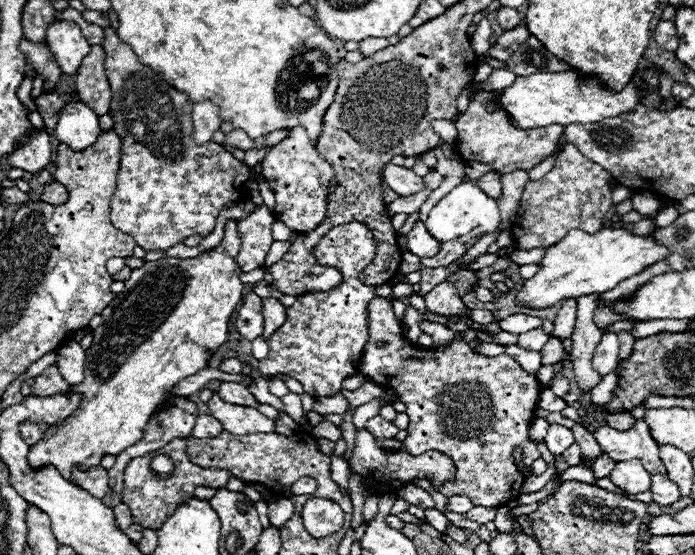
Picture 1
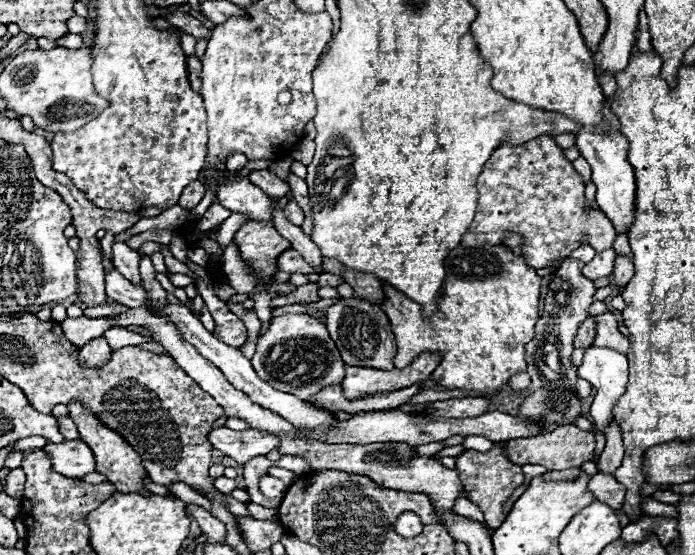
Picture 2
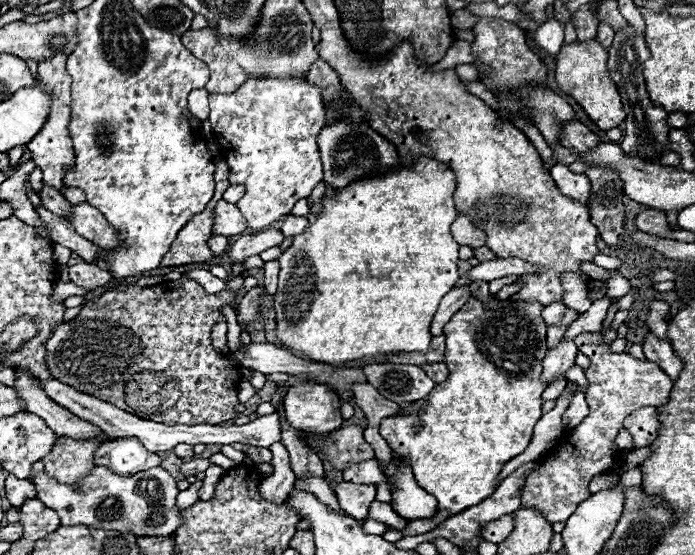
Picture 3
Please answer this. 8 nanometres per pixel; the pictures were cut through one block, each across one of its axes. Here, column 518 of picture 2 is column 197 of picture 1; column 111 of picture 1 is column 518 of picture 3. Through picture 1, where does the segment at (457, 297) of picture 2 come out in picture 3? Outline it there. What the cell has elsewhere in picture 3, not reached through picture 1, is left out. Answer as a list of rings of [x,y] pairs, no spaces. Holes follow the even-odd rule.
[[[472,296],[472,298],[468,300],[468,306],[464,306],[464,308],[444,326],[444,334],[446,334],[446,360],[444,360],[444,364],[448,366],[450,376],[448,376],[446,382],[436,384],[432,396],[426,396],[428,408],[424,408],[424,412],[408,414],[406,418],[390,418],[390,420],[384,418],[384,420],[382,420],[380,434],[388,440],[392,452],[394,452],[396,456],[406,458],[406,462],[408,462],[410,468],[412,468],[412,474],[414,474],[416,482],[418,482],[428,494],[432,494],[432,496],[438,500],[438,512],[440,512],[440,510],[448,510],[450,516],[454,516],[454,514],[458,514],[458,512],[462,512],[462,510],[466,510],[466,508],[470,508],[470,506],[480,504],[480,502],[486,500],[488,496],[492,496],[494,490],[496,490],[496,486],[500,484],[500,482],[498,482],[498,474],[500,474],[502,466],[504,466],[508,460],[512,460],[514,456],[522,454],[522,452],[526,450],[526,446],[530,444],[534,426],[536,426],[536,422],[538,422],[540,416],[542,416],[540,406],[542,406],[542,402],[544,402],[544,400],[542,400],[542,392],[544,392],[544,388],[546,388],[544,384],[540,384],[542,360],[544,360],[544,356],[546,356],[546,350],[548,350],[546,344],[544,344],[544,340],[546,340],[546,324],[544,324],[540,312],[542,312],[540,304],[508,304],[508,300],[504,300],[504,306],[498,308],[498,310],[484,310],[482,302]]]

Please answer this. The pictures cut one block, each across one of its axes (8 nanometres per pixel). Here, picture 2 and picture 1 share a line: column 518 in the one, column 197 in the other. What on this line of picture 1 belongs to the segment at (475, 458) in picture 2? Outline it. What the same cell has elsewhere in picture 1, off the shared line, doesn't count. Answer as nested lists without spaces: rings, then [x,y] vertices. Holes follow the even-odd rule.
[[[184,438],[180,440],[172,440],[168,442],[164,448],[160,448],[158,452],[154,452],[156,456],[158,454],[164,454],[172,460],[174,464],[174,470],[168,478],[156,478],[152,470],[146,470],[150,468],[150,462],[152,462],[152,454],[150,456],[140,456],[132,458],[124,470],[124,490],[122,490],[122,502],[130,508],[132,512],[132,518],[136,524],[140,524],[142,528],[152,528],[152,530],[158,530],[172,514],[174,510],[188,502],[192,496],[194,496],[194,488],[196,486],[208,486],[208,488],[222,488],[226,486],[226,482],[230,480],[232,472],[228,470],[202,470],[200,466],[192,464],[186,456],[186,446],[184,446]],[[138,466],[142,470],[138,470]]]

